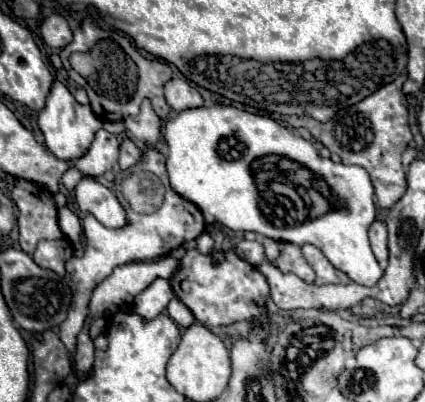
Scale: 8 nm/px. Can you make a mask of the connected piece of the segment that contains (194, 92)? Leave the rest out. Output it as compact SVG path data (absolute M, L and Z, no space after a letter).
M172 77L166 85L166 101L174 111L184 111L188 107L200 107L204 105L202 95L198 93L198 89L192 87L192 83L184 77Z

